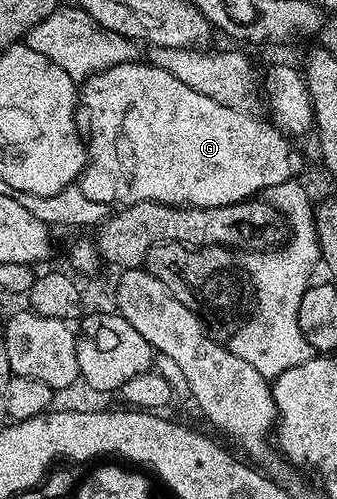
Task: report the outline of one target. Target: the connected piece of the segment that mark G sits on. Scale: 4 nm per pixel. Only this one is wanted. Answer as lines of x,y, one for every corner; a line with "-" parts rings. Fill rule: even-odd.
142,59
125,61
116,67
108,67
99,73
91,73
85,81
81,82
80,117
84,122
85,132
88,134
88,160
82,171
80,186
89,199
94,199
109,207
125,207
141,201
155,201
165,205
191,205
207,209
208,207
220,207
221,205
231,205
237,201
245,201
261,194
258,193
261,189
262,192
268,191
280,183
293,181
299,176
297,173
302,169
302,157
294,150
294,145
290,142
293,140
277,125
269,120
266,122
261,121
258,117
253,117
246,109
233,109
227,105
216,103
216,99
212,99
208,95
200,95
200,91
188,87
188,83
180,83
180,79
176,79
176,75
172,75
167,69
162,69
153,63
145,65
144,61

